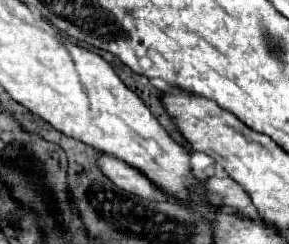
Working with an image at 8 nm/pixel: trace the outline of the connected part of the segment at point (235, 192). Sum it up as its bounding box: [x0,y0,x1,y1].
[204,177,252,211]

